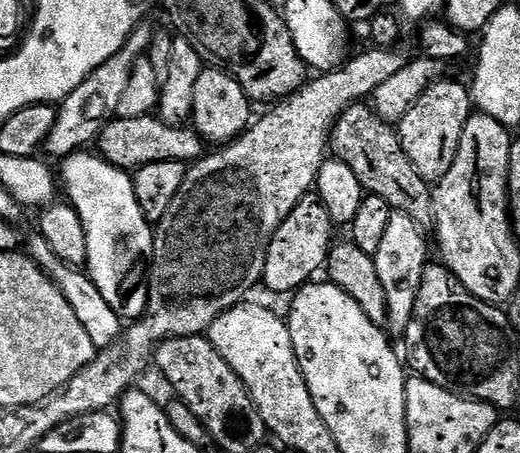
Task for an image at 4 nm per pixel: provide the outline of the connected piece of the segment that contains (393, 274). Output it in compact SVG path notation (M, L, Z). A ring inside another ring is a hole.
M394 212L390 216L390 225L386 227L382 245L374 256L378 280L382 282L382 289L386 292L386 326L393 335L396 333L396 336L402 336L406 332L414 316L414 300L418 300L418 288L422 288L422 274L430 265L428 242L420 230L423 230L421 223L414 221L409 214Z

